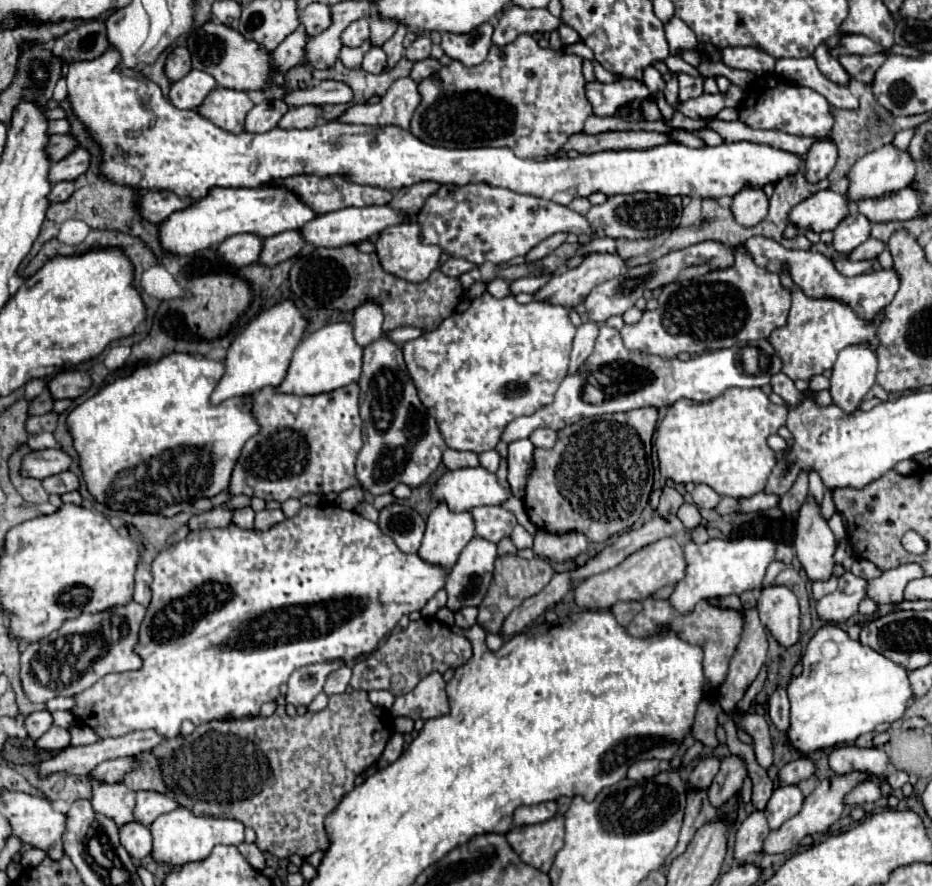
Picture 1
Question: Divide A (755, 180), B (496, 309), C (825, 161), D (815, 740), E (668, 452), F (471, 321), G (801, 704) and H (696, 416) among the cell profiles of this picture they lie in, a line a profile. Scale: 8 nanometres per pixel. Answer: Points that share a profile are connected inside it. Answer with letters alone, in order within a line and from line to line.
A
B F
C
D G
E H

